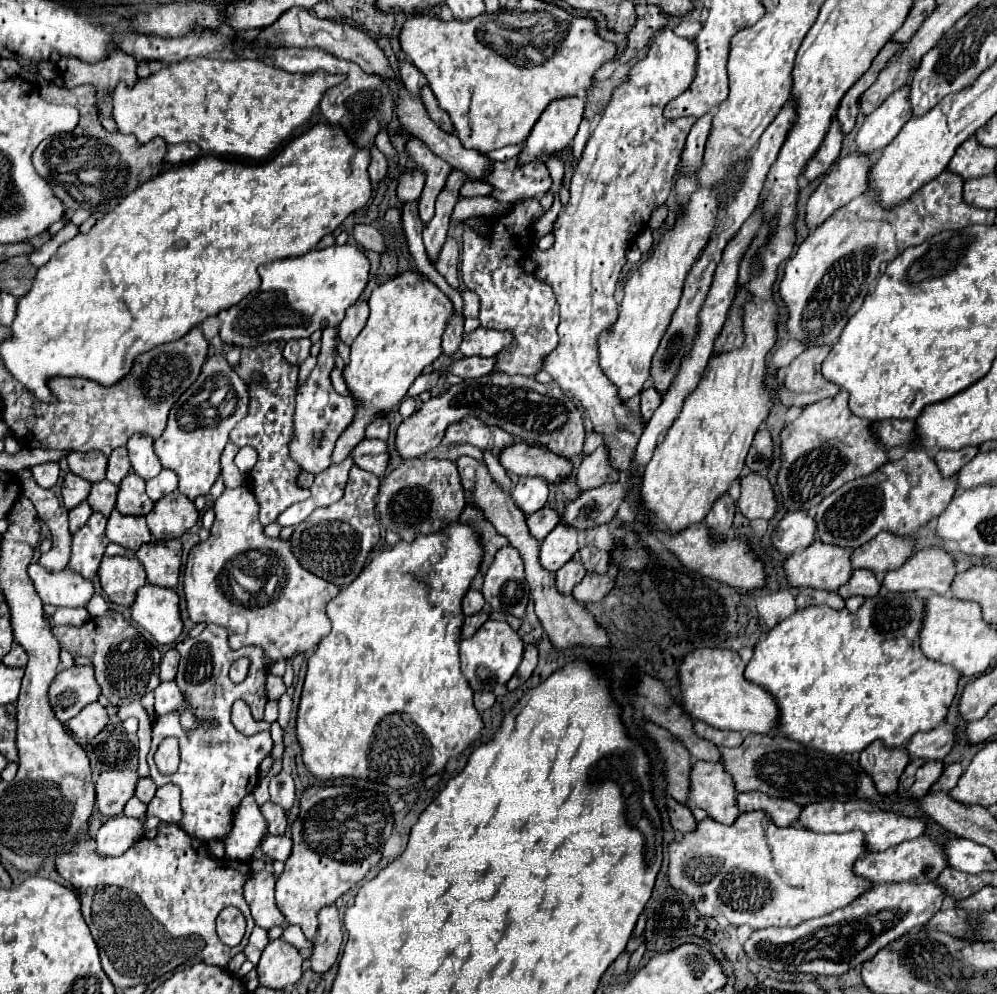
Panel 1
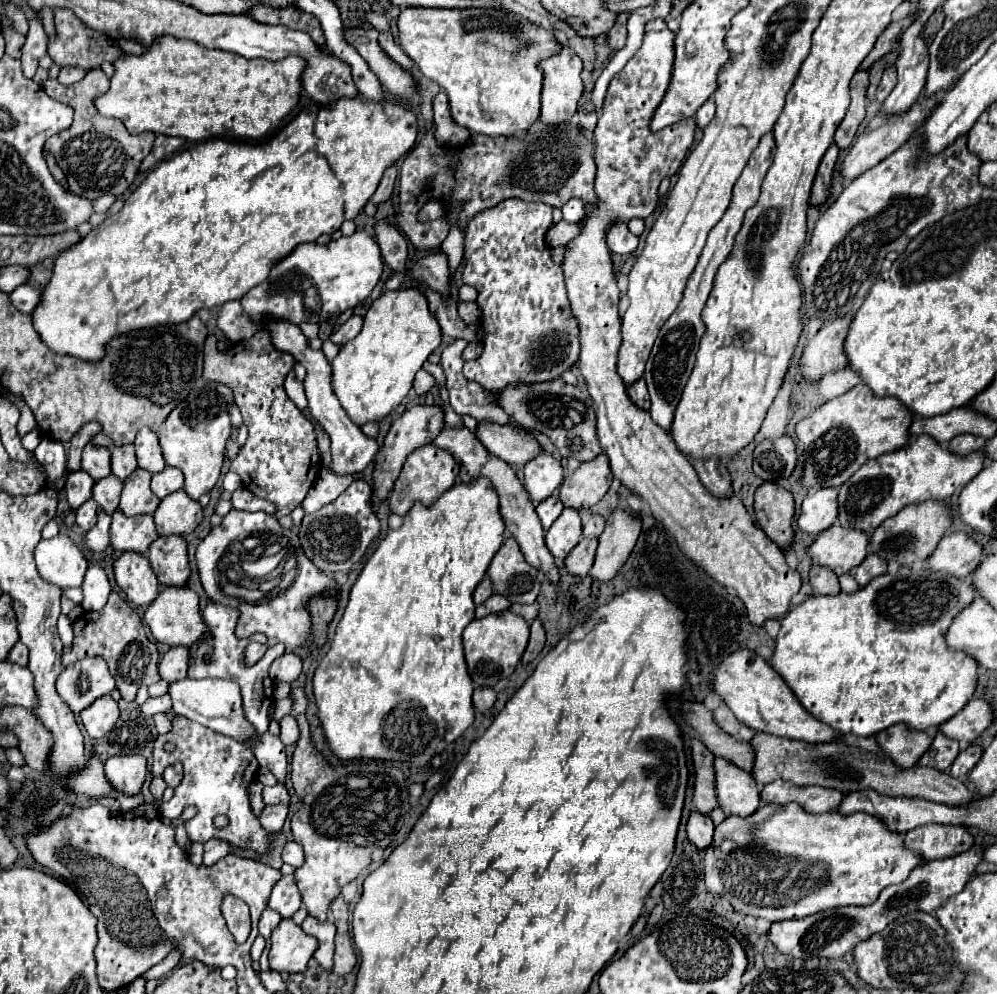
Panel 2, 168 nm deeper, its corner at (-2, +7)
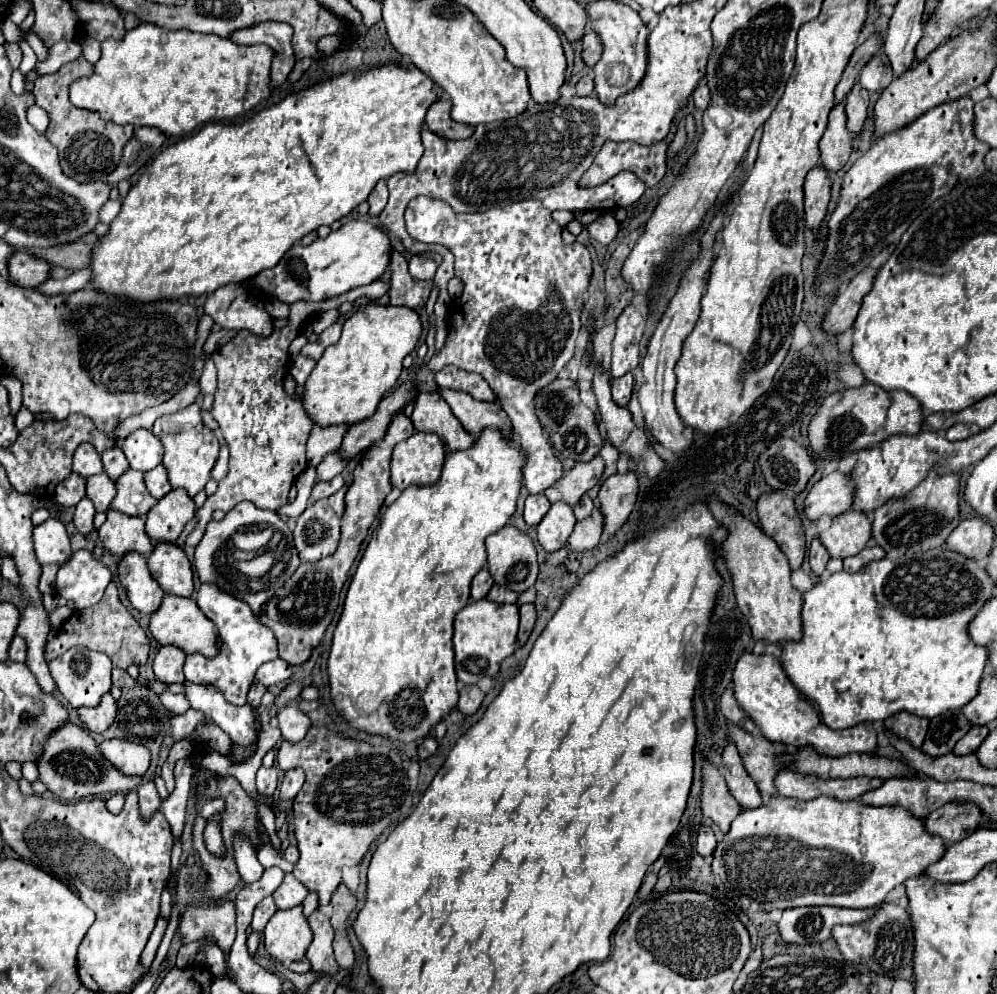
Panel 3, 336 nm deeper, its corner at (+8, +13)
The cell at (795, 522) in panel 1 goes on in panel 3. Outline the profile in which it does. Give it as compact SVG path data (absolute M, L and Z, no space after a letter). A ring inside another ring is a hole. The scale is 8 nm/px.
M833 471L821 477L805 497L805 515L817 521L823 515L835 517L845 513L853 503L853 487L847 483L847 475Z

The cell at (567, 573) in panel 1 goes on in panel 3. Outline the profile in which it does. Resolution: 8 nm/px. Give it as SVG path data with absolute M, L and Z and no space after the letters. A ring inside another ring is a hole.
M595 509L587 519L577 521L575 531L569 537L569 547L573 551L591 551L603 533L603 517L599 513L599 509Z

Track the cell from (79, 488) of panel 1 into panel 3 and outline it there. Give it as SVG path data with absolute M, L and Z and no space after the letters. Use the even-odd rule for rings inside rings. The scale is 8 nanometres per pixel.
M71 473L61 485L57 485L53 501L63 507L75 507L85 497L85 479L77 473Z

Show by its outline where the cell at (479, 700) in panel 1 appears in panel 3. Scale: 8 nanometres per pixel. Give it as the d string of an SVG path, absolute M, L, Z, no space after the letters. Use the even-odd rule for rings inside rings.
M461 685L457 709L465 715L473 715L481 707L483 699L485 699L485 693L477 685Z

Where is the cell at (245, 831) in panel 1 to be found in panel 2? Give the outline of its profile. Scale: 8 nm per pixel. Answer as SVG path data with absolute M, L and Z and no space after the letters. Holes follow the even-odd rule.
M289 805L266 806L259 817L259 823L265 827L265 831L278 833L284 825L288 812Z

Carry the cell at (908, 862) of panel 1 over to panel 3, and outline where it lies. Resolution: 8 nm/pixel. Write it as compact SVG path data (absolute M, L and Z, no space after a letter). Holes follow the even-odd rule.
M949 803L925 817L925 829L933 837L941 837L945 845L969 837L981 823L981 811L975 805Z

